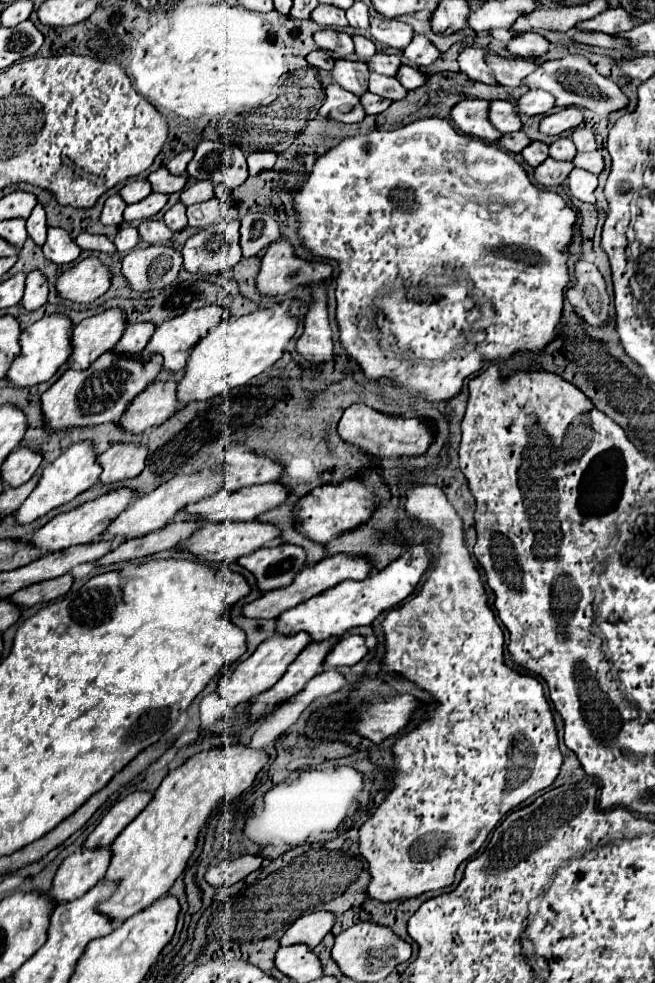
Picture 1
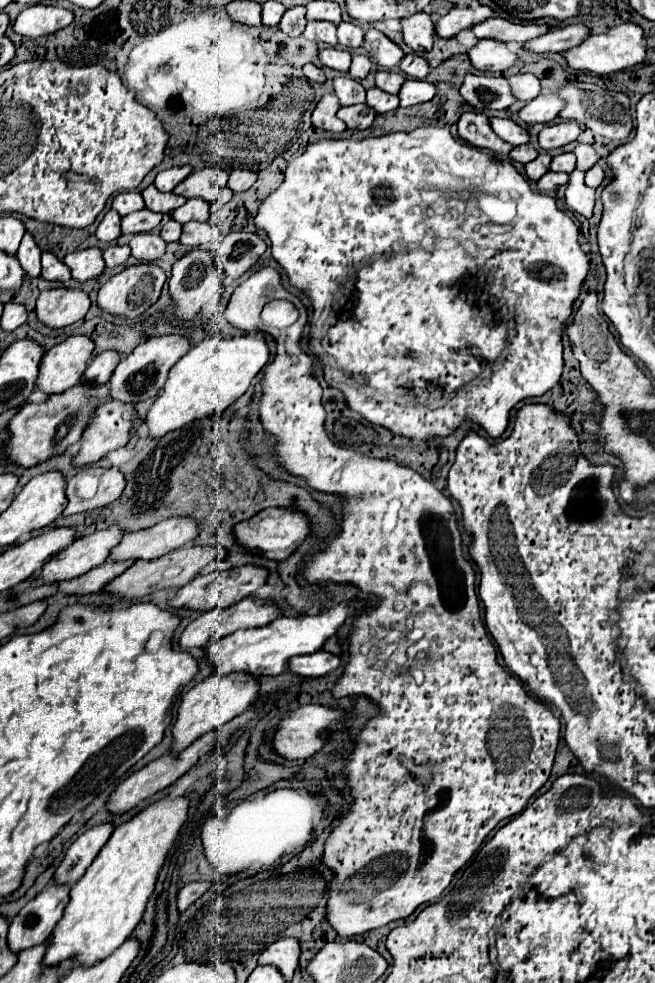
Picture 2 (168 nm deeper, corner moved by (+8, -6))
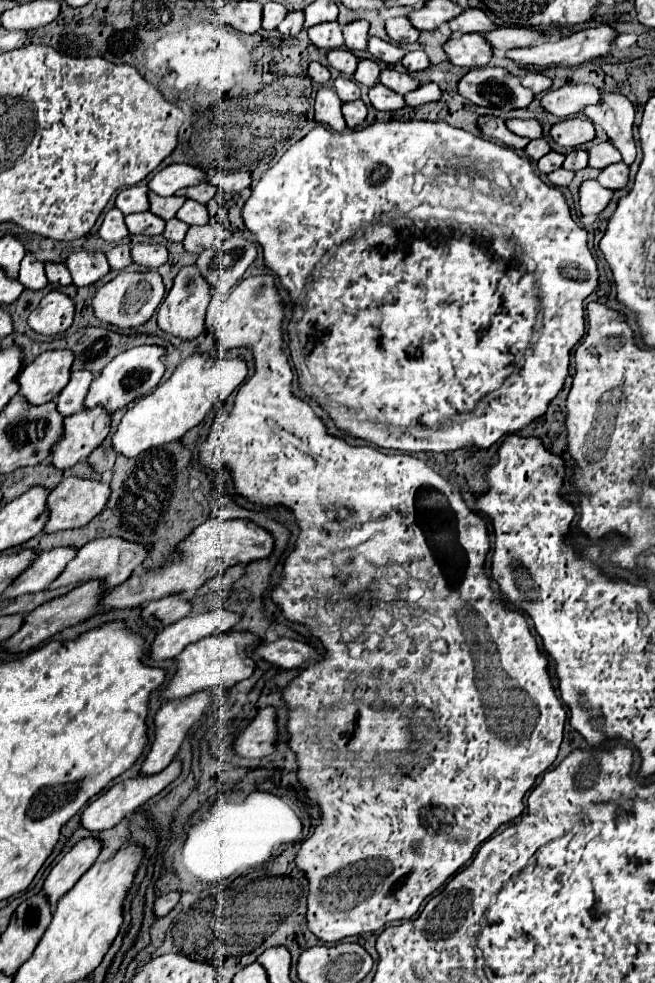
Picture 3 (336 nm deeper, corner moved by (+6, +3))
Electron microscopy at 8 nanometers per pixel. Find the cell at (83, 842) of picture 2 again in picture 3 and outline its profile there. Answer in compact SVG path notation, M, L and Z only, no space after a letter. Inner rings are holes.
M94 836L84 838L50 870L42 892L50 900L52 908L80 880L80 876L94 864L94 860L100 854L100 848L102 848L100 840L96 840Z

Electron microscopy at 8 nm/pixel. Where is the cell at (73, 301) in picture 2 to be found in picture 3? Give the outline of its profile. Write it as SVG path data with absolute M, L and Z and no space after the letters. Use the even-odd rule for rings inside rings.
M50 292L28 316L28 326L36 334L56 336L70 328L72 318L74 318L74 302L62 292Z

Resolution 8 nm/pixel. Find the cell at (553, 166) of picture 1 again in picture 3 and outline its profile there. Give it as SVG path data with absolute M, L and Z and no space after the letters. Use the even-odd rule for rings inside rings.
M558 168L558 170L554 170L554 172L550 172L548 174L548 180L554 184L554 186L568 186L570 182L572 182L572 178L574 178L574 172L570 172L570 170L564 170L564 168Z

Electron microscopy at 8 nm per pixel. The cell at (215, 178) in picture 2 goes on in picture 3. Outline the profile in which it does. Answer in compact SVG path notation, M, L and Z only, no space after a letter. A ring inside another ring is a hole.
M204 182L200 186L192 186L192 188L182 188L178 190L176 194L178 196L184 196L184 198L190 198L190 200L196 200L200 204L208 204L214 196L216 196L216 186L212 186L210 182Z

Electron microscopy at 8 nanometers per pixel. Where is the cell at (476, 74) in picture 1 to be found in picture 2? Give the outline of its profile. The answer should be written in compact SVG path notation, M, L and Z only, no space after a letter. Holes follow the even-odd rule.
M466 73L460 85L460 95L466 103L474 105L478 111L482 109L508 109L516 99L510 91L508 79L492 77L492 75L476 75Z

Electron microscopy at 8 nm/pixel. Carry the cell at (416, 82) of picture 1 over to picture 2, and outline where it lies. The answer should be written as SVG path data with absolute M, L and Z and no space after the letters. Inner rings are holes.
M406 79L398 93L400 107L412 107L412 105L430 101L434 95L436 95L436 87L432 87L426 81L416 81L416 79Z

